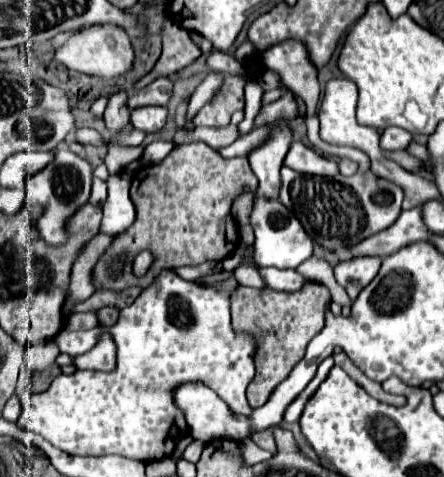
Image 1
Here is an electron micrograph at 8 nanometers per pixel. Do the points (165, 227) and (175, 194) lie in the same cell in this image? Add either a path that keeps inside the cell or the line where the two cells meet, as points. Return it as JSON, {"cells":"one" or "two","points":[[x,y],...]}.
{"cells":"one","points":[[178,214]]}

